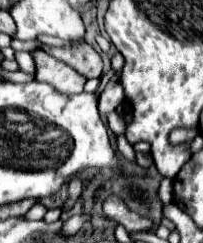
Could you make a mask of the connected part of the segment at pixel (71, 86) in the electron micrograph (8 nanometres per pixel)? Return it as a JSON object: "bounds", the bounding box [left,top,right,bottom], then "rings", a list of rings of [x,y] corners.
{"bounds":[33,51,85,95],"rings":[[[33,51],[33,61],[35,61],[35,75],[37,81],[49,83],[51,87],[55,87],[55,91],[63,93],[63,95],[75,95],[83,91],[85,85],[85,77],[79,75],[73,67],[69,67],[67,63],[61,63],[59,59],[55,59],[53,55],[45,53],[45,51]]]}

